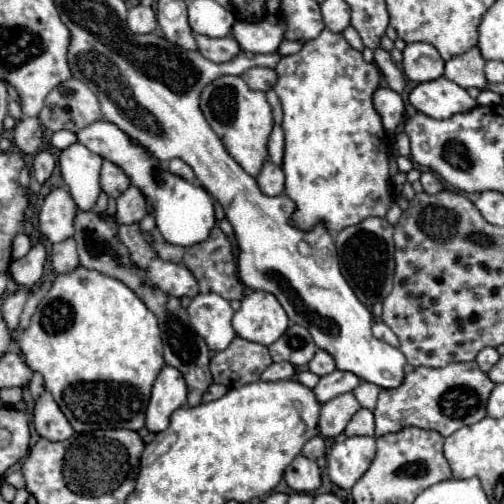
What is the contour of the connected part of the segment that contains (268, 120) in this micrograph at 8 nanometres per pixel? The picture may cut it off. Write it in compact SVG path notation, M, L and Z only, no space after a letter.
M224 76L216 82L208 84L200 96L200 108L212 126L212 130L220 136L230 156L250 174L258 176L264 162L268 160L268 136L272 132L272 108L266 100L264 92L250 90L248 84L240 76Z

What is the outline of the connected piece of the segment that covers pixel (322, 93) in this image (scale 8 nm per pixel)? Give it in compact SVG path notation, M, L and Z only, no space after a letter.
M322 30L320 36L308 40L298 54L284 56L278 66L278 82L274 86L284 110L286 152L282 170L286 174L286 196L296 202L292 224L310 230L316 222L324 222L330 232L340 232L370 216L384 216L394 194L388 170L388 134L382 118L374 108L374 92L380 88L380 70L362 58L342 34Z

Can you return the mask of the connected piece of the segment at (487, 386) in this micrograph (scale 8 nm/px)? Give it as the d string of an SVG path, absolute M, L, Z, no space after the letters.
M450 362L444 368L414 368L404 376L398 388L380 390L374 410L376 436L398 432L408 426L450 436L462 426L476 424L486 416L486 404L494 386L496 384L476 366L476 362Z

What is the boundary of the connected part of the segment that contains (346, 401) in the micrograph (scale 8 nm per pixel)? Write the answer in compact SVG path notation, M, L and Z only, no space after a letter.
M352 392L328 400L322 406L322 412L320 412L320 422L318 422L320 434L328 440L334 440L336 436L340 436L344 432L350 418L358 410L360 410L360 404L358 404L358 400L354 398Z

